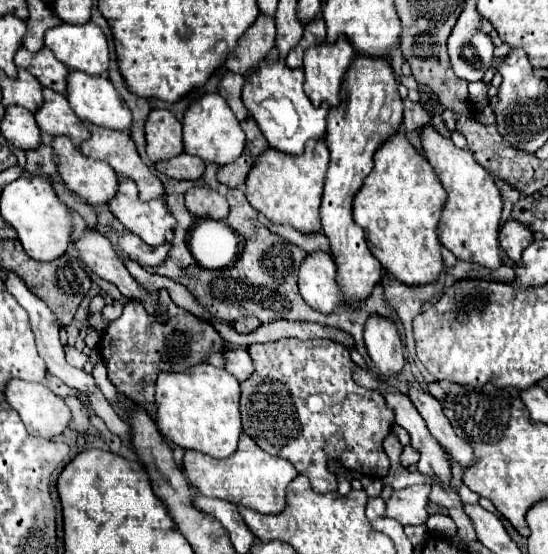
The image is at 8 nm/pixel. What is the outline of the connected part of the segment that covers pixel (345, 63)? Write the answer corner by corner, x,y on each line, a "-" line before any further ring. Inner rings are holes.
338,39
336,43
320,43
320,47
310,47
304,55
304,91
316,107
328,103
330,107
340,105
340,87
344,75
354,59
354,49
348,39

